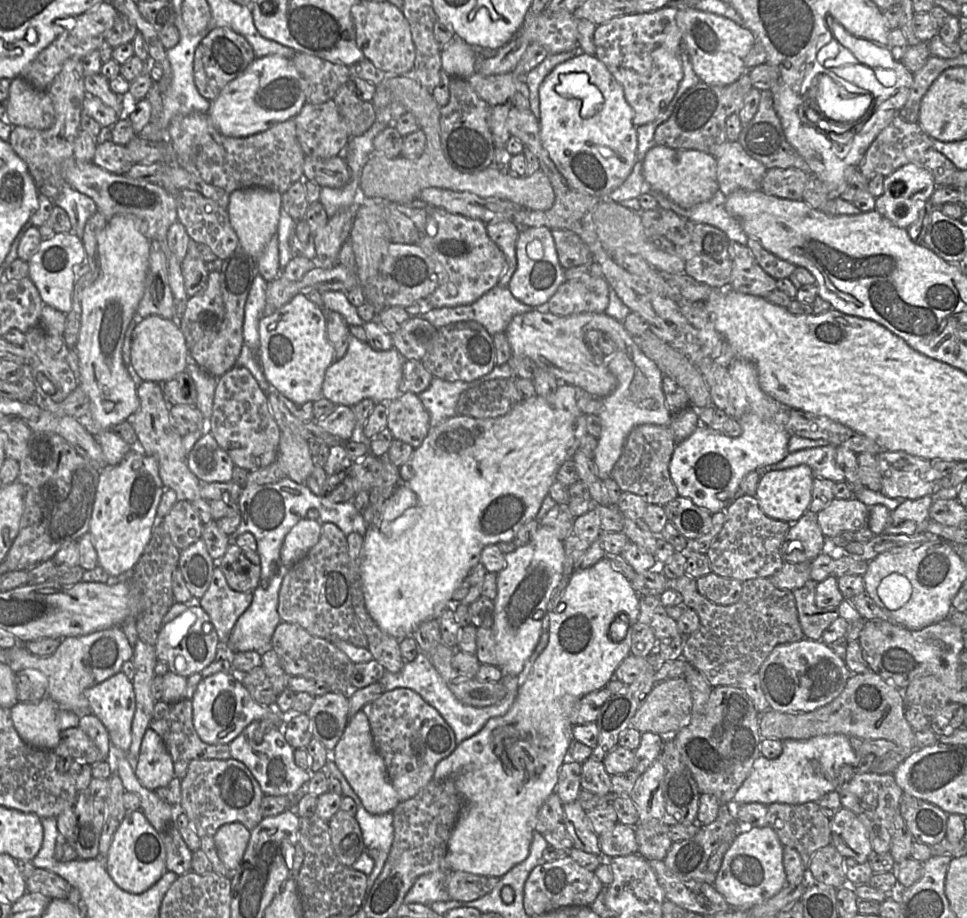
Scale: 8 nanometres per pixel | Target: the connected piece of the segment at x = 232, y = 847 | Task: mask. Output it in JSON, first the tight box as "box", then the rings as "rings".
{"box":[214,822,250,871],"rings":[[[238,822],[222,825],[214,835],[218,857],[230,870],[235,871],[241,863],[250,839],[250,831]]]}

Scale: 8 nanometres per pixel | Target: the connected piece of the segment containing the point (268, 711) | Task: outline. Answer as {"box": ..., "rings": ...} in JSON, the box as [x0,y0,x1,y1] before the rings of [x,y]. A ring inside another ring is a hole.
{"box":[191,672,286,744],"rings":[[[224,672],[203,678],[197,685],[191,702],[194,729],[199,738],[209,744],[229,744],[254,720],[268,719],[282,729],[286,722],[286,714],[275,703],[269,706],[257,703],[240,681]]]}

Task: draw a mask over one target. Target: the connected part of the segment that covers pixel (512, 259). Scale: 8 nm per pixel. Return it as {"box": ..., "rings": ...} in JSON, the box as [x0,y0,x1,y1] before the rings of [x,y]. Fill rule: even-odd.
{"box":[487,220,521,287],"rings":[[[504,220],[487,224],[487,234],[500,248],[507,261],[507,270],[502,274],[496,286],[507,287],[517,267],[516,241],[521,230],[513,220]]]}

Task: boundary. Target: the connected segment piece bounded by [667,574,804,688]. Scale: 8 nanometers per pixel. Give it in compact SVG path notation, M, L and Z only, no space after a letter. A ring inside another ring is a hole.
M686 574L677 579L667 578L667 587L679 592L683 598L683 605L698 614L699 627L691 635L684 636L682 657L705 677L712 688L739 686L745 675L759 673L763 662L776 646L804 639L792 591L778 589L769 578L757 578L742 582L740 599L729 606L717 605L702 596L697 589L696 578Z

